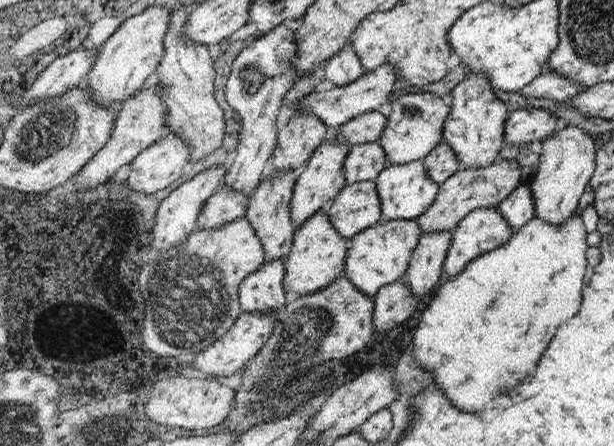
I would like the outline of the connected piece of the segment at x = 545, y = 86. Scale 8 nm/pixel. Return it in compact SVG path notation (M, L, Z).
M543 71L529 85L518 92L525 97L551 98L559 102L573 98L588 87L557 72Z

